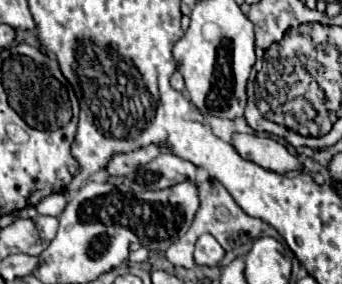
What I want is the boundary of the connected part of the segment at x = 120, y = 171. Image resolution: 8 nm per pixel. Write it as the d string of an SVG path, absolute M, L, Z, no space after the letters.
M151 144L151 146L145 146L145 148L137 150L137 152L115 154L115 156L109 160L109 164L107 164L105 170L109 172L109 176L127 176L127 174L131 174L135 168L139 168L139 166L151 162L153 158L157 158L159 152L161 152L161 148L157 148L157 146Z

